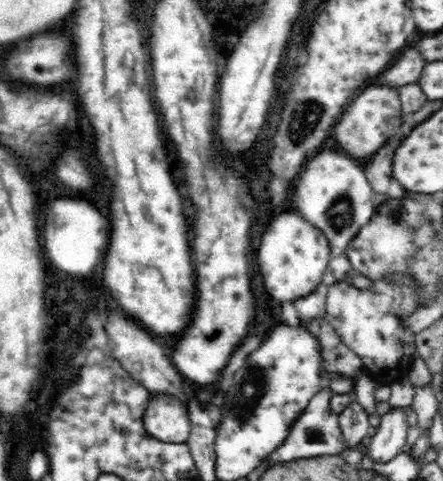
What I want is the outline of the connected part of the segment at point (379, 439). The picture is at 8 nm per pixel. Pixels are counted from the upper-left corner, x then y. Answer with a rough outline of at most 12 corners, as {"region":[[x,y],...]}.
{"region":[[403,407],[381,410],[368,442],[374,463],[387,463],[407,445]]}

